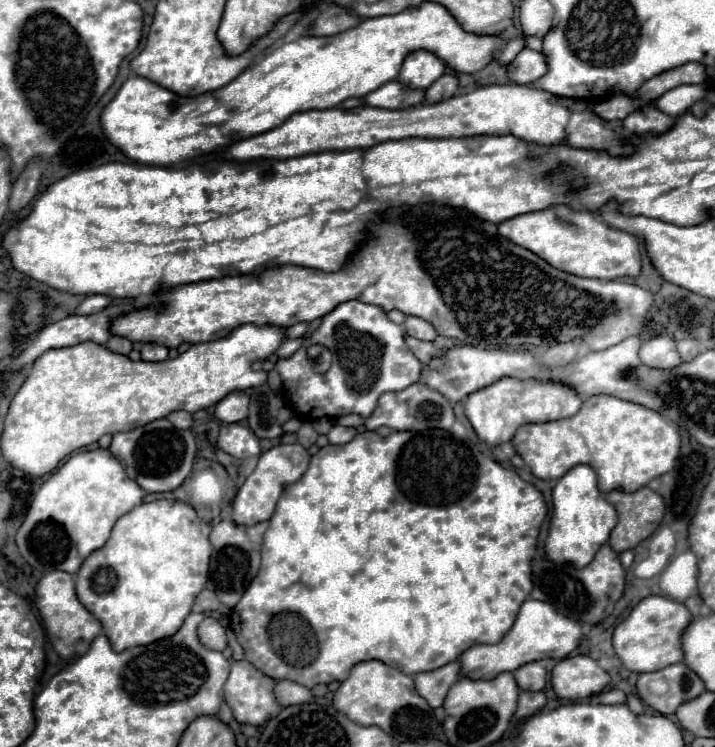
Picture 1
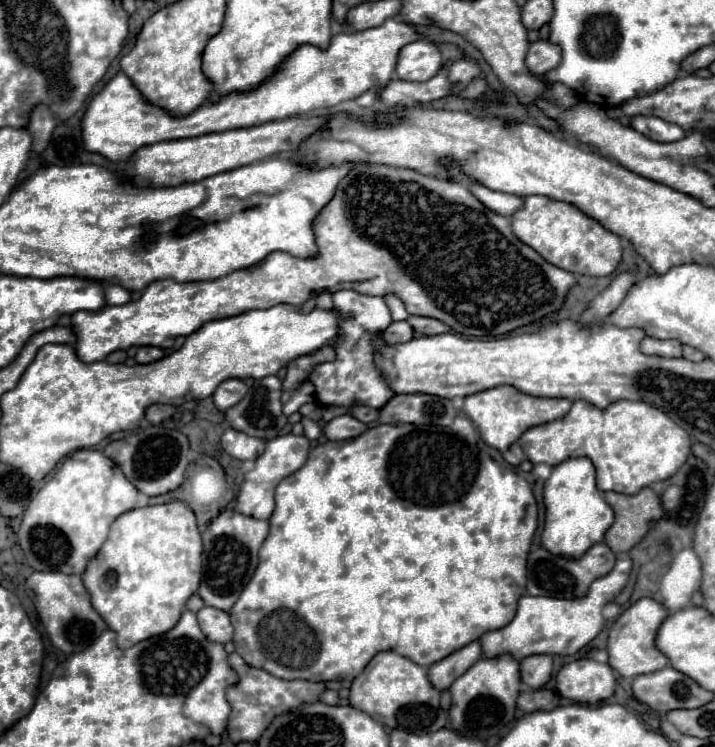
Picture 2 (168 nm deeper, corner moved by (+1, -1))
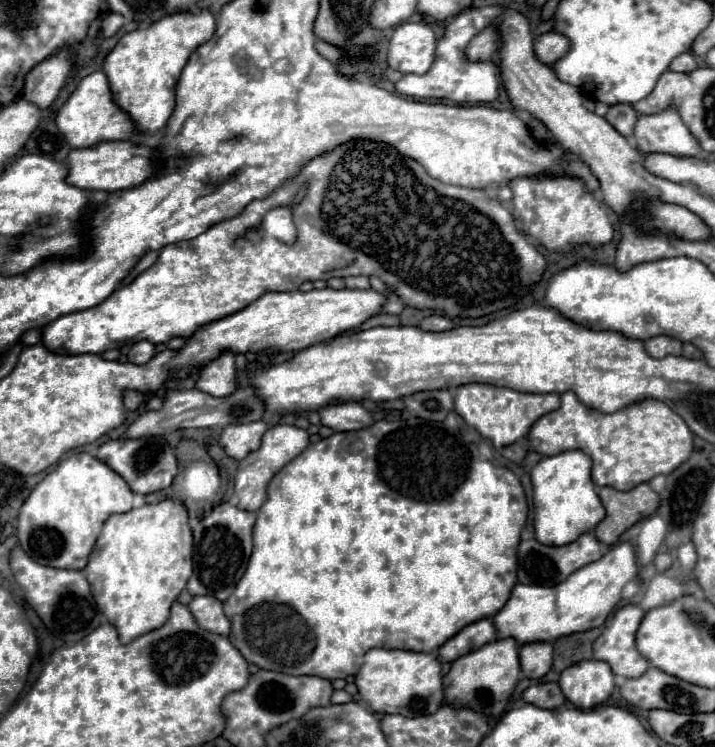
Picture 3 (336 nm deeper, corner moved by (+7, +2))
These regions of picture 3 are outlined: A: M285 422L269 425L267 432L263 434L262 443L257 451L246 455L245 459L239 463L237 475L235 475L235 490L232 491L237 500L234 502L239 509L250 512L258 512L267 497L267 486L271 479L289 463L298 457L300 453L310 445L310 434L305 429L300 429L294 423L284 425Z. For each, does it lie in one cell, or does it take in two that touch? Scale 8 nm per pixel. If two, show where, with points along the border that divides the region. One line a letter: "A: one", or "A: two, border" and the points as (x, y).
A: one

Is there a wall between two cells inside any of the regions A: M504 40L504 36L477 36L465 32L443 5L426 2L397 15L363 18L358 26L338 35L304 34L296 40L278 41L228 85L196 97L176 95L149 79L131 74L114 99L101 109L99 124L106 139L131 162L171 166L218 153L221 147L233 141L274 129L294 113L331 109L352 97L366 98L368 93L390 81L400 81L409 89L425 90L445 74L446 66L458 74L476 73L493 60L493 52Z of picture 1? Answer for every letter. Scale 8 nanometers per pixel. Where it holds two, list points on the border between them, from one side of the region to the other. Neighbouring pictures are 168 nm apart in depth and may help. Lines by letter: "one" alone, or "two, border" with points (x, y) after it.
A: two, border (445, 66), (433, 52), (424, 48), (414, 49), (401, 62), (397, 79)

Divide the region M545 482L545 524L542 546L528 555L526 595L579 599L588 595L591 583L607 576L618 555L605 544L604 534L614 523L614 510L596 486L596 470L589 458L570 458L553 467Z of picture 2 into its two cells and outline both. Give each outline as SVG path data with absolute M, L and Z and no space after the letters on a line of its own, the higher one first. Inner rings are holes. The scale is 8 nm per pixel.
M570 458L553 467L545 482L545 524L542 547L553 555L579 559L595 543L604 542L604 534L614 523L614 510L607 504L602 490L596 486L596 470L589 458Z
M595 543L582 558L572 559L553 555L544 547L533 548L528 555L526 595L548 596L559 599L579 599L588 595L591 583L607 576L615 567L618 555L605 544Z

